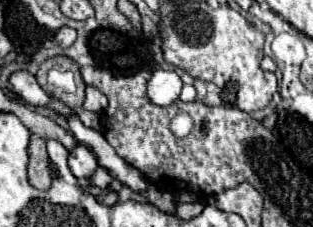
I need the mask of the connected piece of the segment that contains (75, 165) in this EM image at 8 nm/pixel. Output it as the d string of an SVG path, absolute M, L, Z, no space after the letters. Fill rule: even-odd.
M77 145L69 153L69 169L77 179L91 179L97 167L99 165L97 165L95 155L85 145Z

